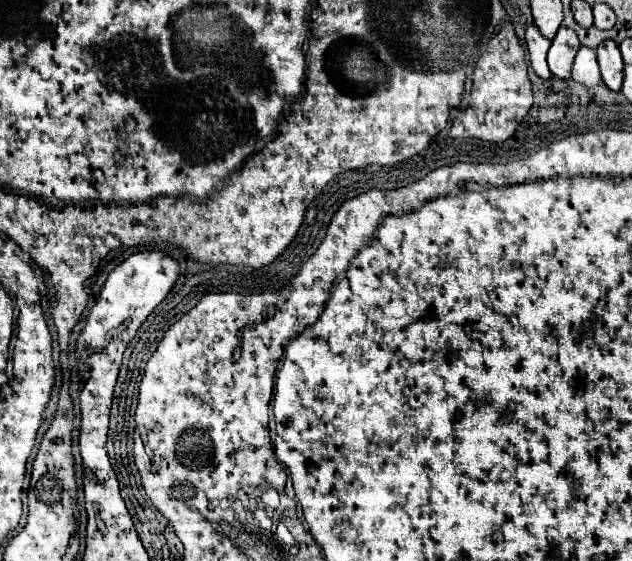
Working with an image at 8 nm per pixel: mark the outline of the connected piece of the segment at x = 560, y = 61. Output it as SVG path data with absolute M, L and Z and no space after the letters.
M562 26L552 40L552 46L548 50L548 66L550 72L558 78L570 78L572 62L576 56L576 50L580 48L578 34L566 26Z

